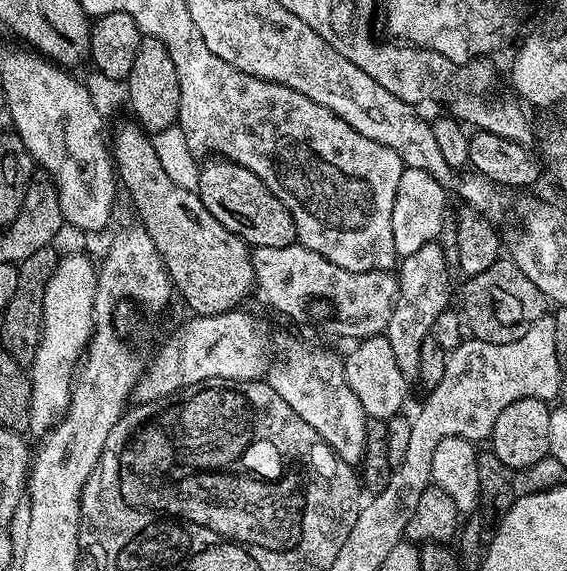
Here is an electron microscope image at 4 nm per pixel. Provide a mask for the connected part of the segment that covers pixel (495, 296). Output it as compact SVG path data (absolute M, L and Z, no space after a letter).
M501 257L485 273L466 280L463 287L461 315L465 327L474 338L490 343L508 343L525 337L528 329L548 314L549 300L537 289L510 257Z

